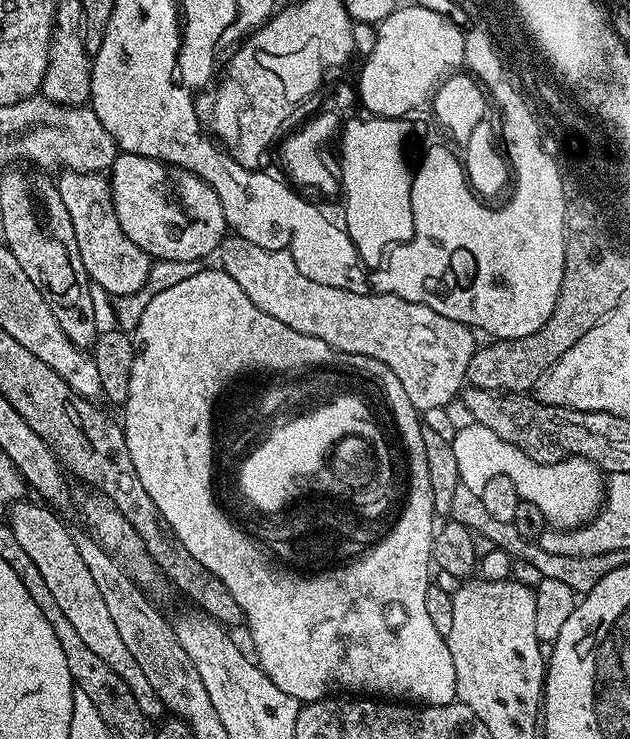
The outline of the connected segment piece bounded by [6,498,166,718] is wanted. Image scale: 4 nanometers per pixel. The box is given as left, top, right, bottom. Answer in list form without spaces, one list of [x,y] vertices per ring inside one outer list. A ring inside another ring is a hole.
[[[21,498],[7,509],[6,522],[11,526],[14,538],[18,538],[22,550],[26,550],[26,554],[30,554],[30,562],[34,562],[34,566],[38,566],[38,570],[46,582],[46,590],[50,590],[50,594],[54,594],[54,602],[58,602],[58,610],[62,610],[62,614],[66,614],[66,619],[72,623],[74,630],[78,630],[82,642],[86,642],[86,646],[90,646],[90,650],[94,650],[94,654],[98,654],[98,658],[102,658],[102,662],[106,662],[106,666],[110,666],[110,670],[114,670],[114,674],[118,674],[118,678],[122,678],[122,682],[126,682],[126,686],[130,686],[130,694],[134,694],[134,702],[138,702],[138,710],[142,710],[142,714],[146,714],[149,718],[163,717],[166,712],[164,703],[160,701],[158,694],[154,694],[154,686],[150,686],[145,672],[139,668],[138,662],[130,655],[130,650],[123,644],[122,637],[110,618],[102,594],[98,594],[98,586],[94,583],[94,577],[90,575],[90,570],[78,555],[78,546],[74,546],[74,538],[69,525],[64,525],[56,517],[59,515],[51,507],[40,502],[35,503],[31,504],[28,498]]]

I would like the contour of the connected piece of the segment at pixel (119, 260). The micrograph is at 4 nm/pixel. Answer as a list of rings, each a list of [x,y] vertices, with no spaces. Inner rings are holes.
[[[64,170],[55,177],[58,194],[62,194],[62,203],[70,214],[70,223],[74,226],[74,238],[78,238],[78,254],[82,254],[82,266],[86,266],[86,274],[89,281],[97,289],[109,292],[112,298],[129,296],[144,288],[150,274],[150,266],[153,257],[148,256],[122,230],[118,222],[118,214],[114,214],[114,202],[112,201],[112,187],[109,181],[99,172],[73,172]]]

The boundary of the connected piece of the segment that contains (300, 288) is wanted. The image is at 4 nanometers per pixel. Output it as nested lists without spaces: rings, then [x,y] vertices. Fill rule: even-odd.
[[[235,234],[225,235],[218,249],[219,267],[238,286],[242,286],[242,294],[258,306],[270,318],[278,318],[278,322],[286,322],[290,330],[298,330],[298,334],[310,334],[313,338],[322,338],[331,348],[339,352],[362,354],[370,358],[378,358],[378,362],[386,362],[390,370],[394,370],[398,382],[406,386],[406,395],[414,402],[417,412],[427,414],[435,408],[444,410],[452,400],[461,395],[468,378],[470,358],[475,354],[478,341],[477,333],[467,328],[462,322],[454,322],[450,318],[442,318],[430,306],[422,306],[418,302],[406,302],[406,298],[398,298],[391,294],[354,294],[350,290],[338,290],[334,286],[322,286],[322,282],[314,282],[314,278],[306,278],[302,270],[294,262],[289,252],[266,250],[262,246],[254,246],[254,242],[246,242],[246,238]]]

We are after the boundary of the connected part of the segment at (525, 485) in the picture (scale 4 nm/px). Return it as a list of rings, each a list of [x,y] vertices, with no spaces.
[[[477,423],[455,430],[451,441],[454,459],[458,461],[460,482],[466,486],[466,490],[474,490],[479,493],[482,486],[486,486],[486,482],[490,482],[490,478],[495,476],[510,478],[510,482],[514,482],[514,490],[518,490],[520,499],[534,502],[534,506],[538,506],[538,510],[542,510],[545,525],[551,526],[553,529],[567,530],[588,523],[600,511],[600,506],[604,503],[605,477],[602,475],[601,469],[586,458],[568,456],[565,460],[559,460],[553,464],[534,462],[534,458],[522,454],[522,450],[518,450],[518,446],[498,438],[498,434],[494,434],[494,430],[486,430],[486,426]]]

